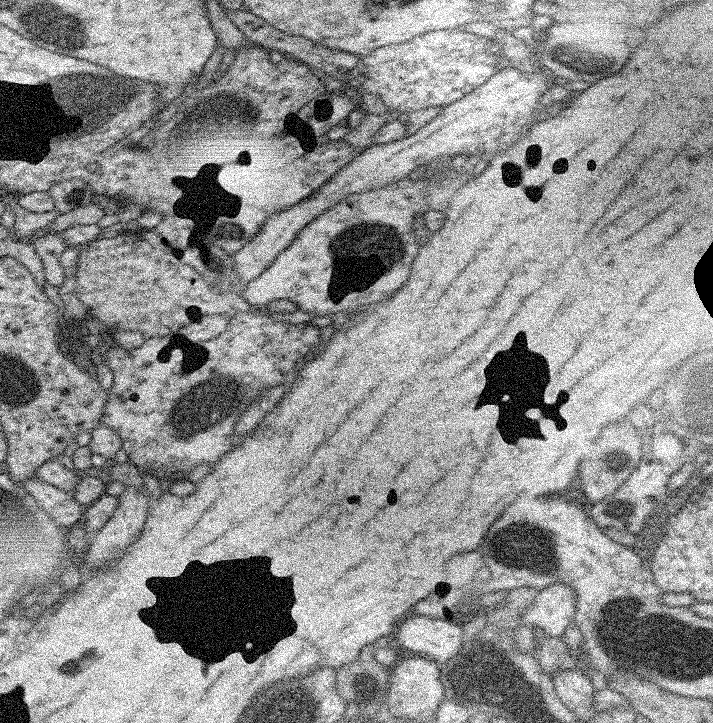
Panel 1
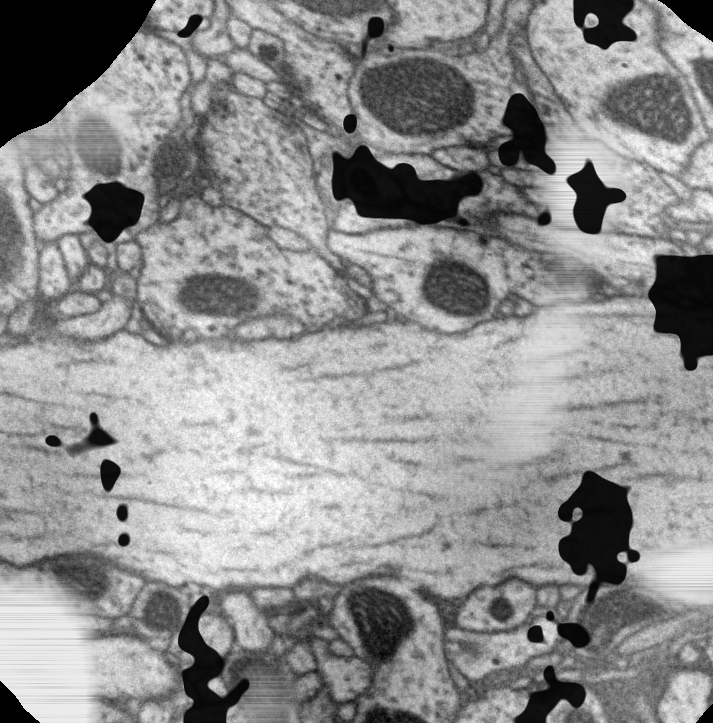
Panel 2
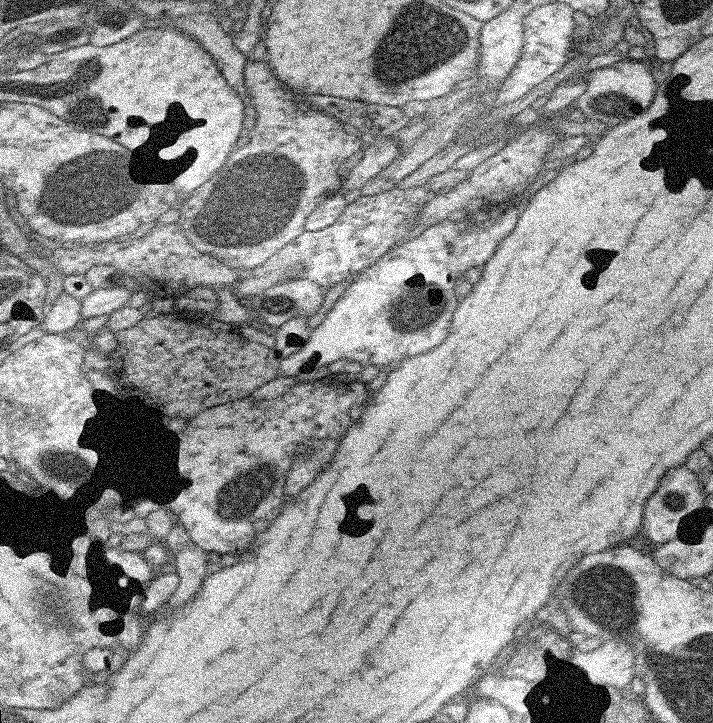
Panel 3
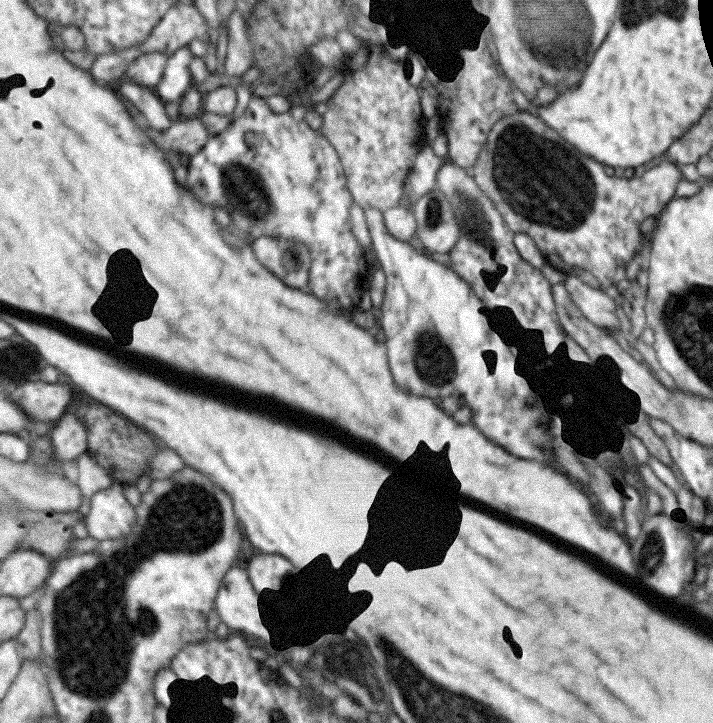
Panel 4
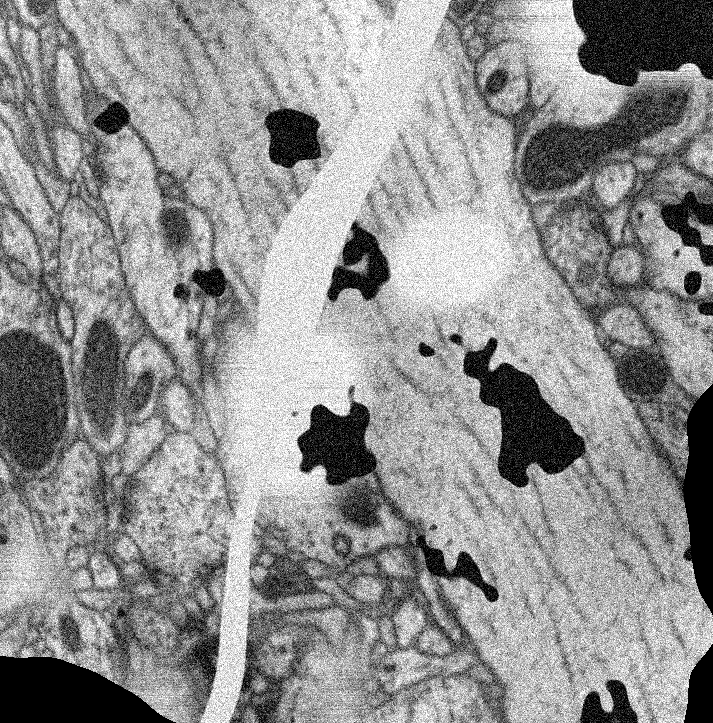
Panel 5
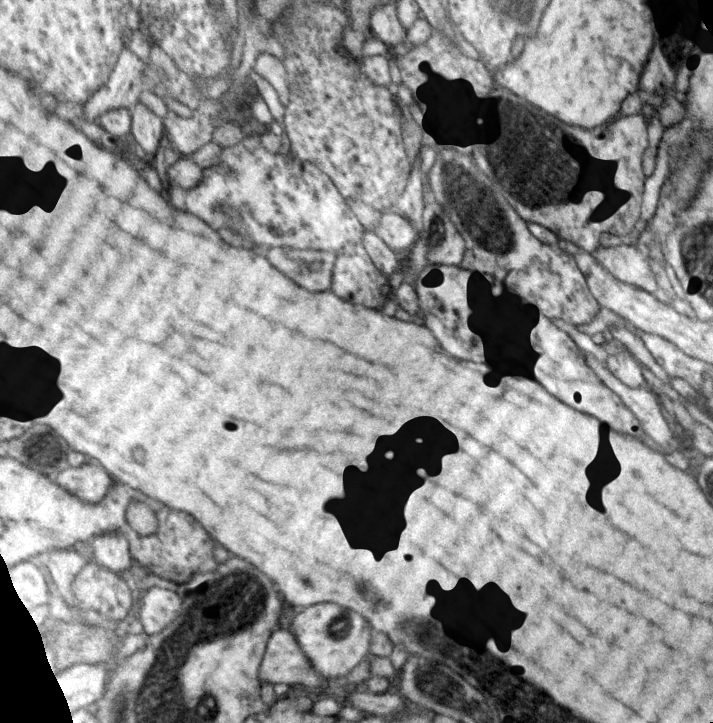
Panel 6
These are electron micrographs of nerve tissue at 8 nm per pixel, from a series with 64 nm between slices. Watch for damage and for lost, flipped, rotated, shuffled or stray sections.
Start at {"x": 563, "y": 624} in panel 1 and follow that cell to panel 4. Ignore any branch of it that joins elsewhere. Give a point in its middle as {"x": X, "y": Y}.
{"x": 111, "y": 517}

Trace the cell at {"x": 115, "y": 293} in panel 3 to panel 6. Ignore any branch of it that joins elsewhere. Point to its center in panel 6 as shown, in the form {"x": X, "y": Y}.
{"x": 383, "y": 20}

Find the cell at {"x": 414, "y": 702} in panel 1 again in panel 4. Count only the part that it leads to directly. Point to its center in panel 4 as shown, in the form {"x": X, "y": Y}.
{"x": 41, "y": 401}

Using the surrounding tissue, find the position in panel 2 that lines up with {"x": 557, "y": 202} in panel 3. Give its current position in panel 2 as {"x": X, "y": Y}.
{"x": 631, "y": 315}

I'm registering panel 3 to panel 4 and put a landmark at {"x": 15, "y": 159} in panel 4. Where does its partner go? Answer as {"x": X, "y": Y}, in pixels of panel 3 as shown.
{"x": 201, "y": 719}

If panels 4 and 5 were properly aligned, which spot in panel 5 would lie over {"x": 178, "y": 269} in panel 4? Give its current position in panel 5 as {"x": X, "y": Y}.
{"x": 424, "y": 436}

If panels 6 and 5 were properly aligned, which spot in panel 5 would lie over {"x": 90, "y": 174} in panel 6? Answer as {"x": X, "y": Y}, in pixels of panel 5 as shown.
{"x": 483, "y": 615}

